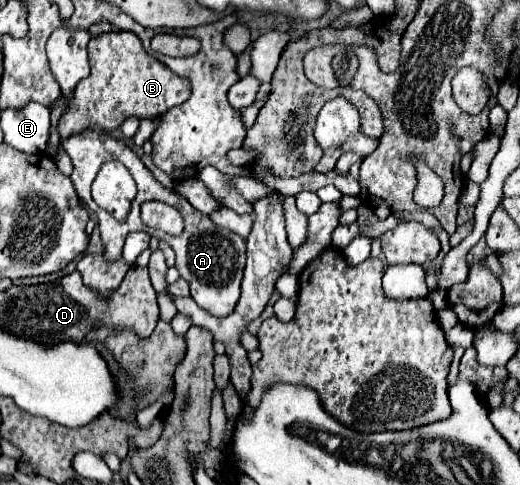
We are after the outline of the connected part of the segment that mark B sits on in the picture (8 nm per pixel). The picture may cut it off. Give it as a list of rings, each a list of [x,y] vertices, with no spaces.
[[[111,30],[91,38],[89,60],[91,74],[77,84],[73,100],[69,100],[67,112],[59,120],[57,130],[61,138],[73,136],[91,126],[111,132],[131,116],[155,118],[165,114],[169,108],[187,102],[191,96],[189,80],[173,74],[165,64],[149,56],[133,32]]]

